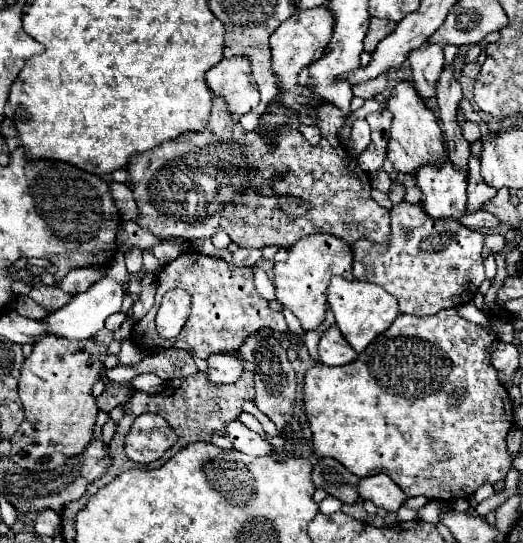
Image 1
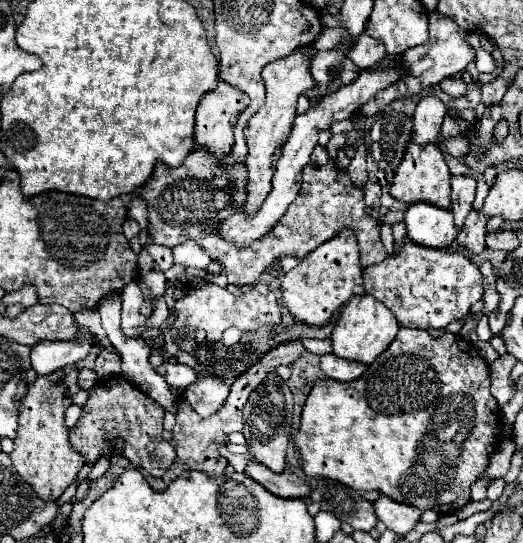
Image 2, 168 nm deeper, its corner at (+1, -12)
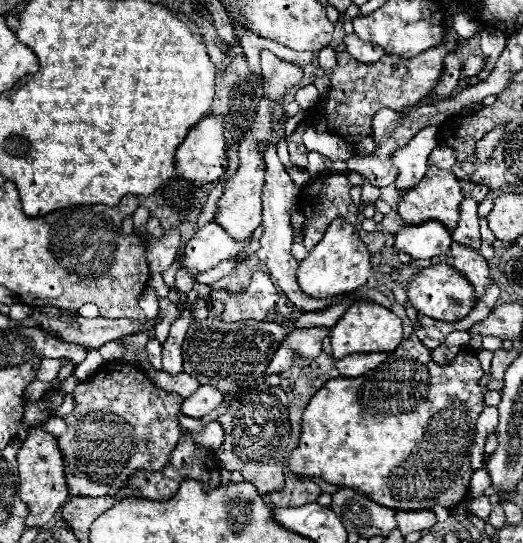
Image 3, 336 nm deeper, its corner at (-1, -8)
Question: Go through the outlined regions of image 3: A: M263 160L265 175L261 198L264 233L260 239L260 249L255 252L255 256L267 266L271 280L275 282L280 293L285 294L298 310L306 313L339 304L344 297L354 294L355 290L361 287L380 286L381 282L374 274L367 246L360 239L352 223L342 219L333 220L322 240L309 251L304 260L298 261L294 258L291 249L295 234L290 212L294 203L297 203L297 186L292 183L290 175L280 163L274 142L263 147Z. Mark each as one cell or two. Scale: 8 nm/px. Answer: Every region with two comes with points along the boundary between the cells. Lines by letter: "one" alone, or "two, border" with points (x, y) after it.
A: two, border (299, 261), (296, 271), (296, 283), (307, 295), (326, 298), (340, 292), (349, 293)

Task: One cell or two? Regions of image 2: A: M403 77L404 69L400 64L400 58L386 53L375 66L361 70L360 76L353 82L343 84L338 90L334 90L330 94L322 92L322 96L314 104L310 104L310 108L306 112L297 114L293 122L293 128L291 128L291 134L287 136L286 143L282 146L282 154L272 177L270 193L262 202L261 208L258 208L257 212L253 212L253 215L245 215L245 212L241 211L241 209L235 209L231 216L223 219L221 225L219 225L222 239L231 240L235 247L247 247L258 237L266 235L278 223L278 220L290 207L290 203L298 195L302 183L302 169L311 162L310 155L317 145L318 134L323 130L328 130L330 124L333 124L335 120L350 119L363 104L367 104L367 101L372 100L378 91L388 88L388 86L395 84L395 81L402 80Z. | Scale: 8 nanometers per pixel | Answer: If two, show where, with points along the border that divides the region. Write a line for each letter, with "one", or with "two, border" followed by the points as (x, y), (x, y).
A: one

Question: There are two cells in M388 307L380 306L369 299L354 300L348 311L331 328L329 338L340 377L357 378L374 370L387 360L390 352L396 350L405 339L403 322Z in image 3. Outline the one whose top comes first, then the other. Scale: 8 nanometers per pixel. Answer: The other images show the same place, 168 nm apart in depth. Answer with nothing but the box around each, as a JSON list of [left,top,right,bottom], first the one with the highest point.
[[329,299,405,360],[335,353,389,378]]

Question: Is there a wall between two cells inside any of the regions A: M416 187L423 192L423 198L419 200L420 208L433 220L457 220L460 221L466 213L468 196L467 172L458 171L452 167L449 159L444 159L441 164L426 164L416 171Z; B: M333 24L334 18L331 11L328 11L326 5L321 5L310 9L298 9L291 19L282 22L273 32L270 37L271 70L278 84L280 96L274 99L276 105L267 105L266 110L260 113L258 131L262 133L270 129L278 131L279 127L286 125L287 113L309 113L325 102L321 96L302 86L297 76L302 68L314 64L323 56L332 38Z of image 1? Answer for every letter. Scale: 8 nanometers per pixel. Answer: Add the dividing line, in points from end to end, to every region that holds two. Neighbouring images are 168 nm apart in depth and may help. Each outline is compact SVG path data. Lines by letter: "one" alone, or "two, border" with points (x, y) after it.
A: one
B: one

